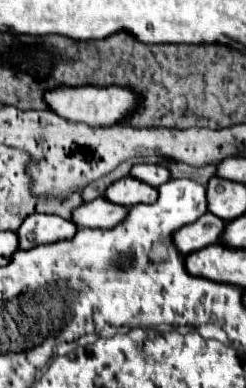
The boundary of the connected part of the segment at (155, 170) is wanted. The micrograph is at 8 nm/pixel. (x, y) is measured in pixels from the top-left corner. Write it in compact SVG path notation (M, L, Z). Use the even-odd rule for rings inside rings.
M135 165L131 169L131 175L135 175L139 181L147 181L153 187L159 187L171 179L169 169L161 165Z

